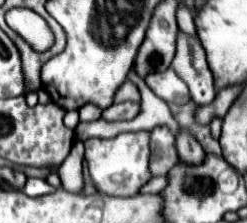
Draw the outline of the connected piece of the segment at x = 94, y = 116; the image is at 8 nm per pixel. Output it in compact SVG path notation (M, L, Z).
M87 104L81 107L78 110L78 112L79 112L79 119L82 122L98 120L99 118L101 118L102 115L102 110L93 104Z

